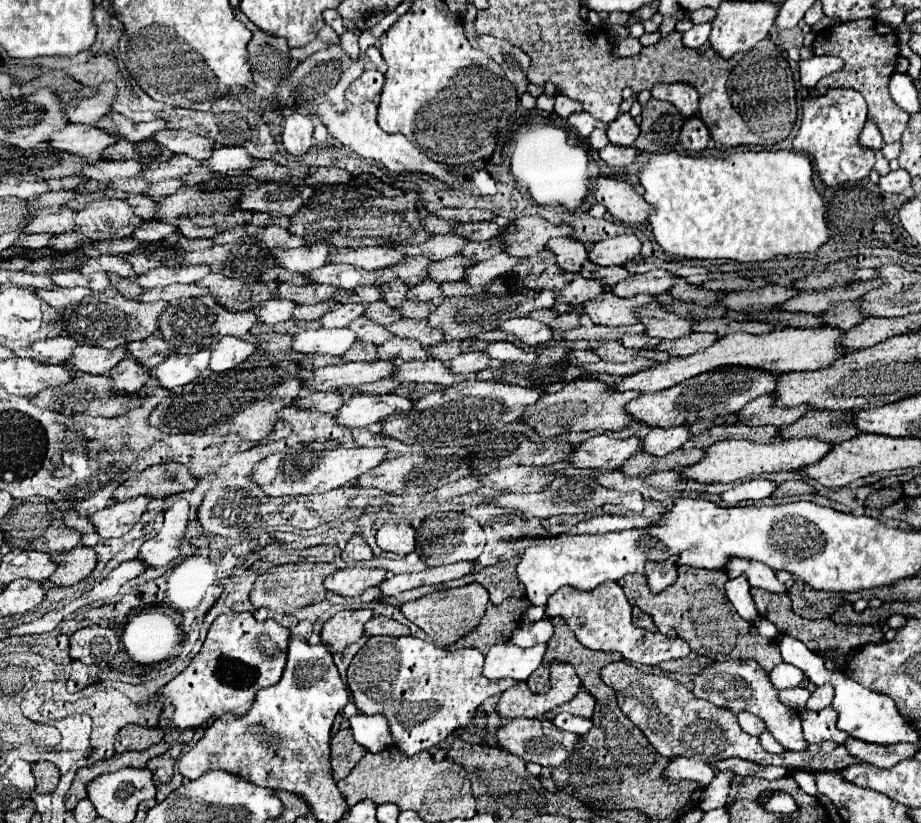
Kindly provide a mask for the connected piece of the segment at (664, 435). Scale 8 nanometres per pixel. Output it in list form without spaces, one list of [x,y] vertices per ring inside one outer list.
[[[670,427],[670,429],[652,429],[642,439],[642,451],[654,457],[664,457],[670,451],[680,449],[690,439],[688,427]]]

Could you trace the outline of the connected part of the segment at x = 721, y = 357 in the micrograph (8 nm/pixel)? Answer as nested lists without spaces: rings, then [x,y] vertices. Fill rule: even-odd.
[[[816,327],[816,329],[774,329],[770,333],[762,335],[750,335],[750,333],[728,333],[724,337],[718,337],[714,345],[708,349],[696,351],[688,357],[672,357],[666,363],[652,365],[648,369],[642,369],[634,375],[626,375],[610,385],[614,391],[642,391],[642,393],[654,393],[668,389],[672,385],[678,385],[690,377],[696,377],[706,371],[714,371],[718,367],[738,365],[738,367],[754,367],[768,373],[790,373],[790,371],[816,371],[820,367],[828,367],[832,359],[838,359],[846,353],[844,347],[838,345],[840,329],[834,327]]]

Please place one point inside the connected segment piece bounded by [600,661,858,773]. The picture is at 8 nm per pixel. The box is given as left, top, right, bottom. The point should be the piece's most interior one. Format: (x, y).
(676, 723)

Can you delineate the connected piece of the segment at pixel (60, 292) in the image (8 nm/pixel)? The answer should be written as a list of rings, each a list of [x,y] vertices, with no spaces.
[[[74,287],[74,289],[36,289],[36,293],[50,305],[50,307],[68,307],[70,303],[78,303],[92,291],[86,287]]]

